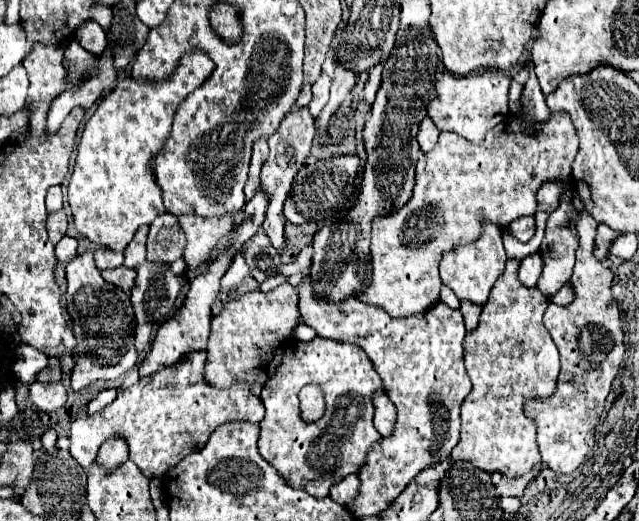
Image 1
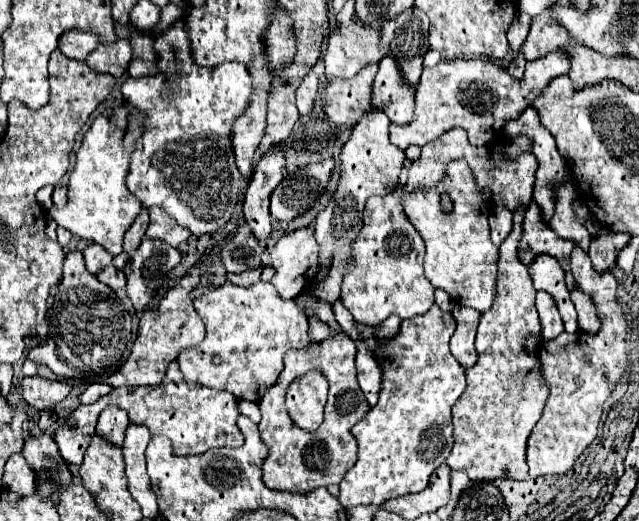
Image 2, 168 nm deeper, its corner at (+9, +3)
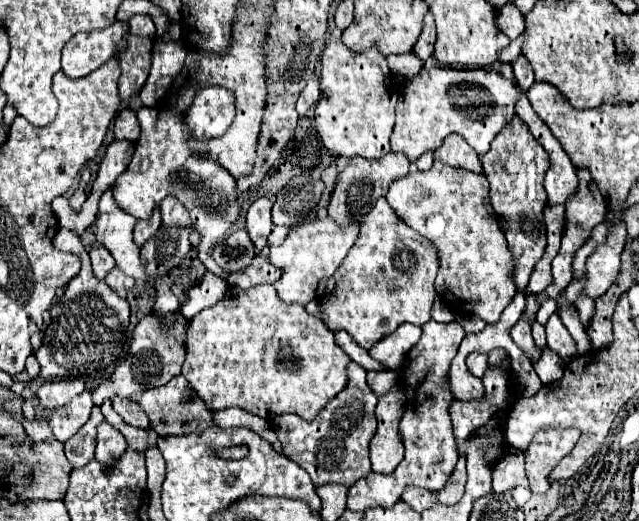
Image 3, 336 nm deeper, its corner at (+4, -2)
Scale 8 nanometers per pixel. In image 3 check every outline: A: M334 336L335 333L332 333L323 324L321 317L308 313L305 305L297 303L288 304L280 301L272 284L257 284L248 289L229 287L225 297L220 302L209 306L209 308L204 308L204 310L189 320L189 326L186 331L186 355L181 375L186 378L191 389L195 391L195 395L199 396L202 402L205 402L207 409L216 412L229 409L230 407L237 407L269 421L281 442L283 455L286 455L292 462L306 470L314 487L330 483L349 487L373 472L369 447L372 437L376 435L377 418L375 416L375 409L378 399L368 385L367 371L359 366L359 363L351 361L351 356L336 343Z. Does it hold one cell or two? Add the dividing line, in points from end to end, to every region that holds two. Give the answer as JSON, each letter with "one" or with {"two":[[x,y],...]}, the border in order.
{"A":{"two":[[350,360],[346,366],[348,380],[345,386],[313,418],[281,413],[270,422]]}}

